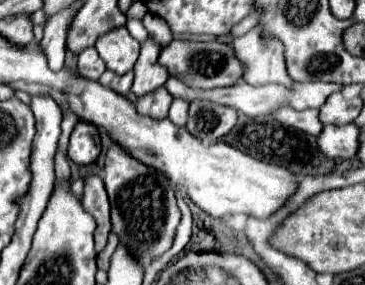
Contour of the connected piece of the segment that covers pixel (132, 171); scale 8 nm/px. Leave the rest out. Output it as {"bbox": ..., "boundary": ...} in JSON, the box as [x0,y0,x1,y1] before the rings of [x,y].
{"bbox":[103,142,181,262],"boundary":[[[113,142],[105,158],[103,182],[111,198],[111,222],[113,232],[119,236],[119,242],[139,262],[157,260],[173,246],[175,230],[181,222],[181,210],[177,206],[175,190],[169,178],[163,172],[141,164],[125,148]]]}

